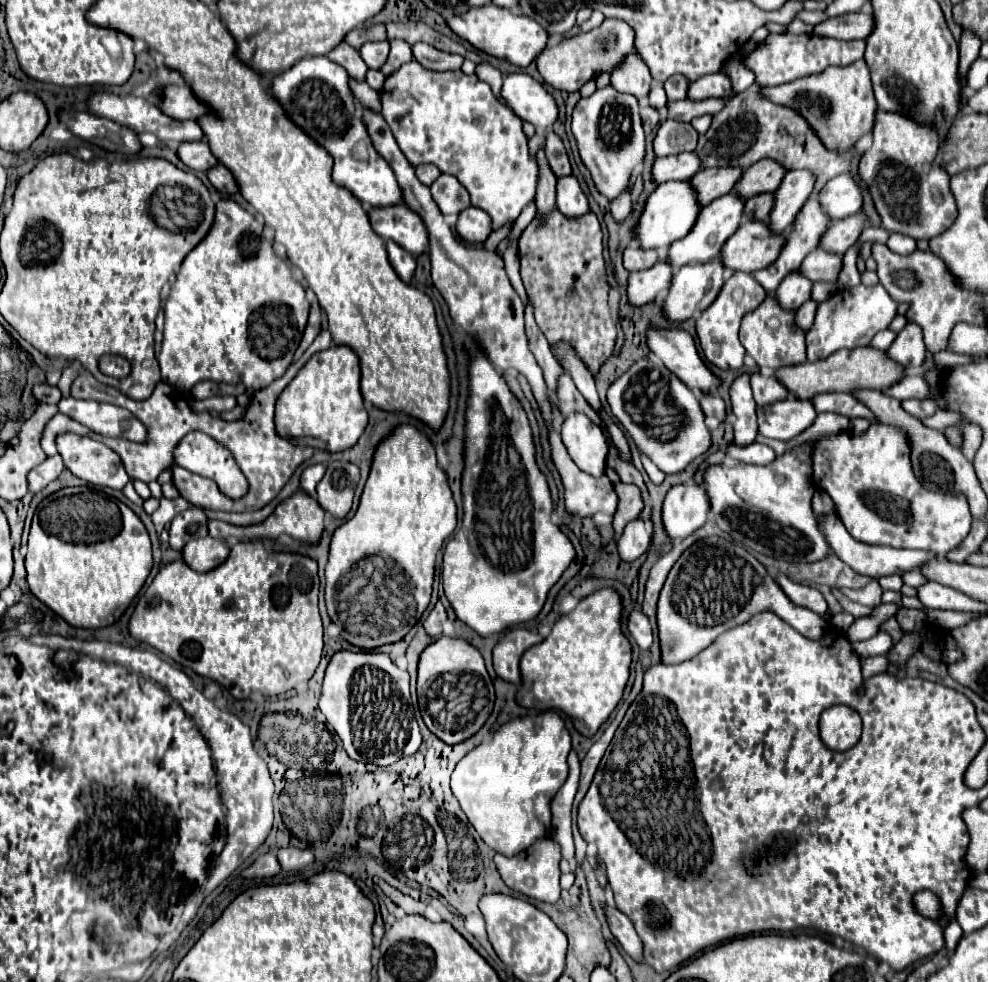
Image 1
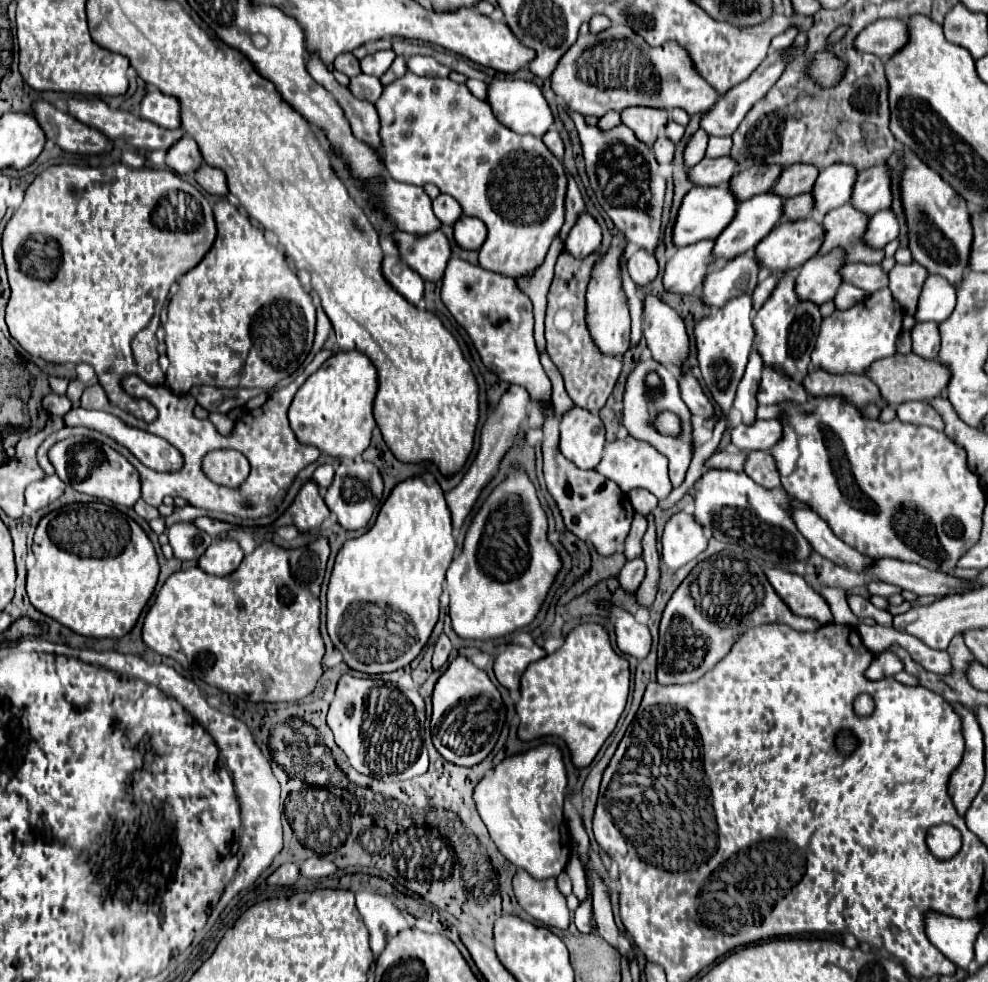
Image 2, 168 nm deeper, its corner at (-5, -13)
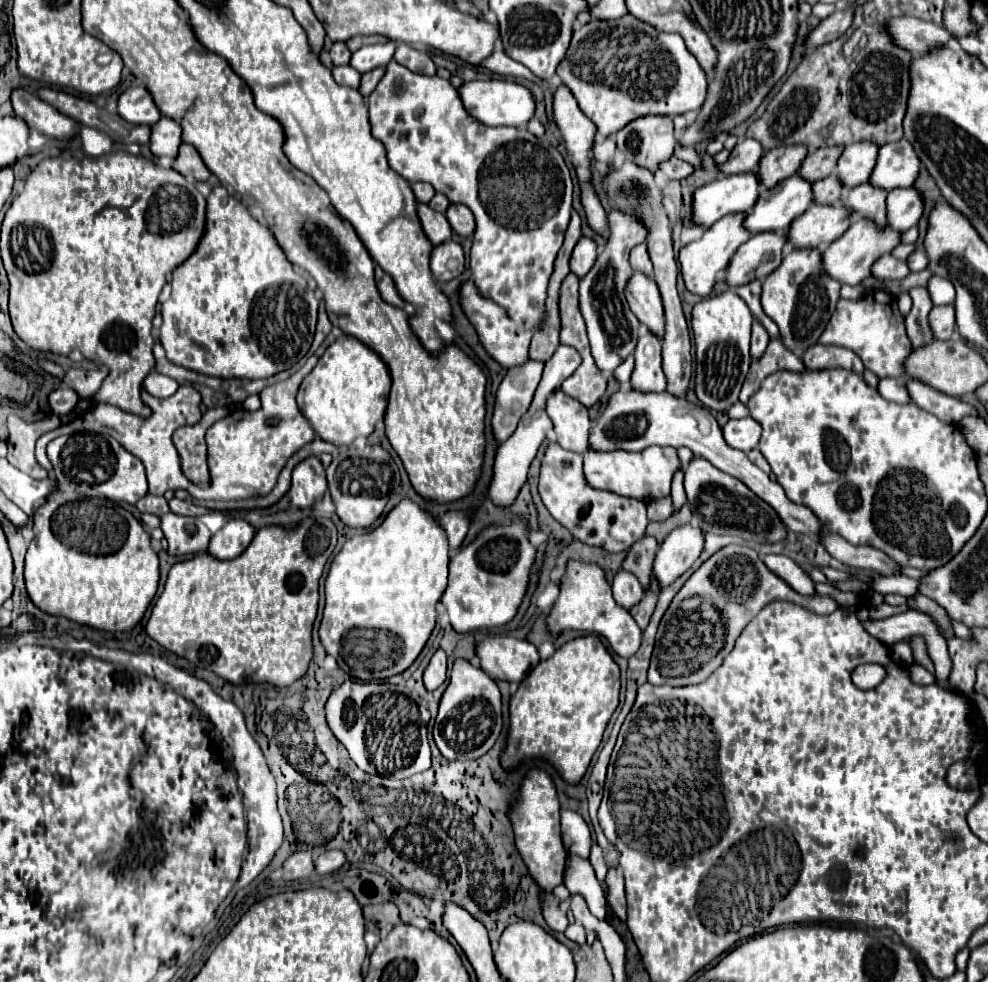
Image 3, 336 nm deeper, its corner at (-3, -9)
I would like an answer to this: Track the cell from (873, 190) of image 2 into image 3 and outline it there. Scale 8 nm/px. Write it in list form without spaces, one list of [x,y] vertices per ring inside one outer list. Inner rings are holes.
[[[907,139],[887,143],[879,149],[877,163],[871,171],[869,183],[883,191],[893,191],[897,187],[911,187],[919,173],[919,159],[911,149]]]

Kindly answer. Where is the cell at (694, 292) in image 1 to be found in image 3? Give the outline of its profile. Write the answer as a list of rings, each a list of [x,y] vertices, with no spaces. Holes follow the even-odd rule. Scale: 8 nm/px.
[[[757,233],[747,243],[743,243],[725,269],[725,283],[729,287],[747,285],[755,279],[765,279],[775,271],[783,259],[785,235]]]

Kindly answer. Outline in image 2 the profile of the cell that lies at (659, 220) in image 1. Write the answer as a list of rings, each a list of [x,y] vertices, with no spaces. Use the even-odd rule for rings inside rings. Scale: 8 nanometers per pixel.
[[[717,185],[717,187],[693,187],[679,209],[677,223],[673,229],[673,243],[679,247],[697,243],[701,239],[717,239],[719,233],[733,221],[737,209],[737,197],[727,185]]]

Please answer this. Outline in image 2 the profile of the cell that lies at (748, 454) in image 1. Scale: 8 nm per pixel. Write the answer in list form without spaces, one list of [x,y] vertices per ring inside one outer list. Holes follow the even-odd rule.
[[[723,449],[723,451],[715,451],[707,461],[705,461],[705,469],[717,467],[717,469],[733,469],[733,471],[743,471],[743,463],[745,463],[745,455],[733,449]]]

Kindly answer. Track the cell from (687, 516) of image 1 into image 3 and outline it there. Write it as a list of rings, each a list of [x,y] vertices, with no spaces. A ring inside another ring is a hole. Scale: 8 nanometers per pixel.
[[[683,525],[673,529],[661,543],[653,563],[653,573],[661,583],[661,587],[669,585],[681,573],[685,573],[695,563],[701,549],[703,549],[703,533],[699,527]]]

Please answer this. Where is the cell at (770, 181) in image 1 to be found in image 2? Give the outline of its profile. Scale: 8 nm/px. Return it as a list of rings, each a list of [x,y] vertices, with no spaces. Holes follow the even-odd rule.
[[[791,165],[787,169],[783,169],[781,177],[777,179],[775,187],[771,189],[773,193],[789,199],[801,193],[809,193],[809,189],[813,189],[815,179],[819,175],[819,169],[815,165]]]

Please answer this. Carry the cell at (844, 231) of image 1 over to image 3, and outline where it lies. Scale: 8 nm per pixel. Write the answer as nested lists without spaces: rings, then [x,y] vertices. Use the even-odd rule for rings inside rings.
[[[913,187],[909,189],[895,189],[887,195],[887,225],[903,233],[917,225],[919,217],[923,213],[923,201],[919,191]]]

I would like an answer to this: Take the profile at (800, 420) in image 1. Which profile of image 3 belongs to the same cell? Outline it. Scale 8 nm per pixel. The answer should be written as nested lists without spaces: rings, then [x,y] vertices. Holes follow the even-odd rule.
[[[753,417],[729,419],[729,423],[723,427],[723,437],[733,449],[741,449],[749,453],[759,445],[761,425]]]

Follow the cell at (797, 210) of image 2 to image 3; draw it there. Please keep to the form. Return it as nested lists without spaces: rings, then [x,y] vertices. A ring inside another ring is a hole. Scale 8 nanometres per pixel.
[[[829,175],[827,179],[813,183],[813,203],[837,205],[841,195],[843,195],[843,185],[835,175]]]

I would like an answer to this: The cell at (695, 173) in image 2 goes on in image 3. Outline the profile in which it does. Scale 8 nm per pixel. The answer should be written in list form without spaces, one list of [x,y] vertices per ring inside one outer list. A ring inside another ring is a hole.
[[[743,139],[739,141],[729,159],[721,165],[717,165],[719,173],[721,175],[735,175],[735,173],[751,173],[757,169],[757,163],[759,163],[759,157],[763,155],[763,149],[757,141],[751,141],[751,139]]]

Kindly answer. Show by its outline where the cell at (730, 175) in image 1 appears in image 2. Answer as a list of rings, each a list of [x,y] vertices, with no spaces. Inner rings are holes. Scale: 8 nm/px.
[[[753,165],[753,167],[745,169],[745,171],[739,171],[731,179],[729,187],[731,187],[731,191],[735,193],[735,197],[739,201],[745,201],[749,197],[771,191],[771,187],[779,179],[781,171],[783,169],[779,165]]]

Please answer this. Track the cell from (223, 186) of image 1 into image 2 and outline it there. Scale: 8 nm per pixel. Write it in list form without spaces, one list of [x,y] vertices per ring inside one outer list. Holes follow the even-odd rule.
[[[201,163],[195,169],[195,181],[211,195],[225,195],[227,193],[227,181],[225,173],[217,167],[211,167],[207,163]]]

